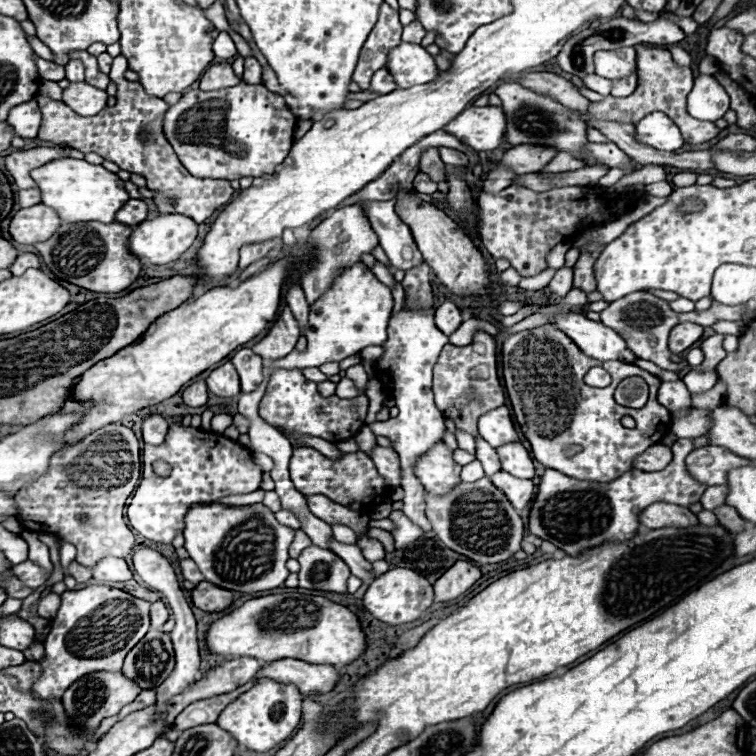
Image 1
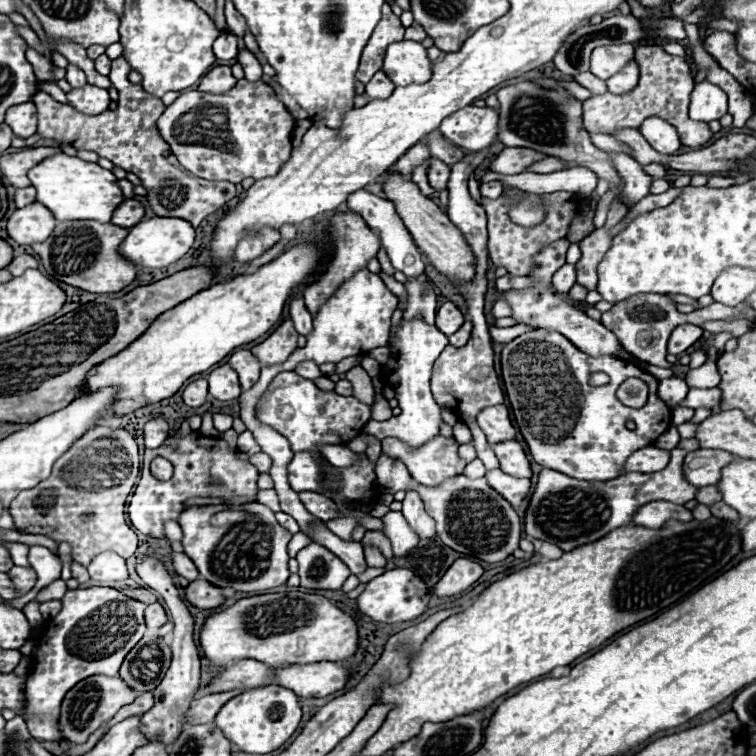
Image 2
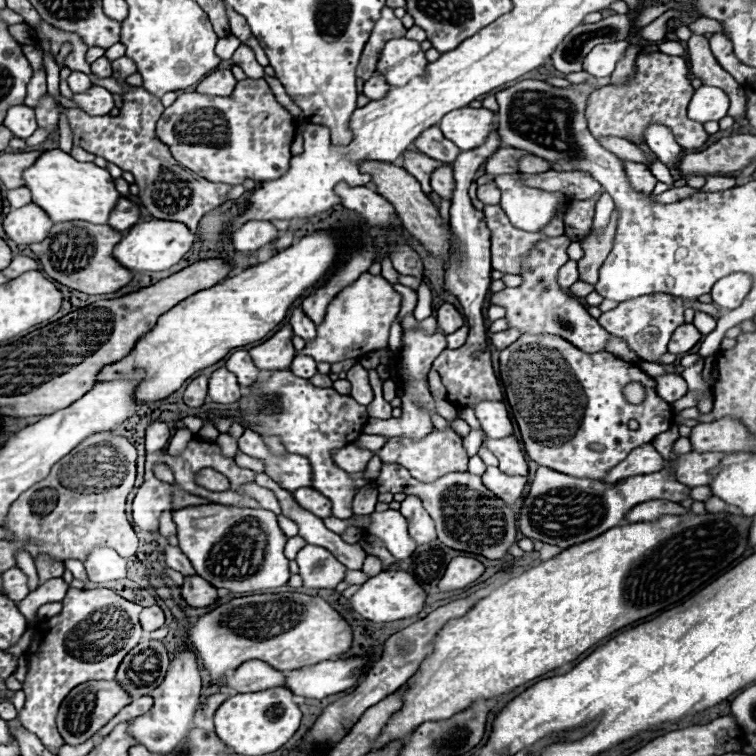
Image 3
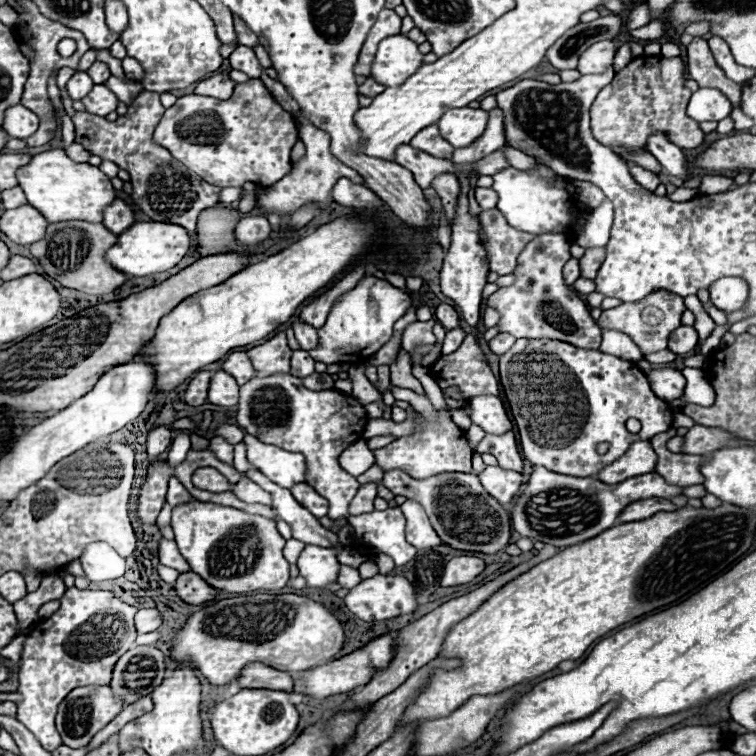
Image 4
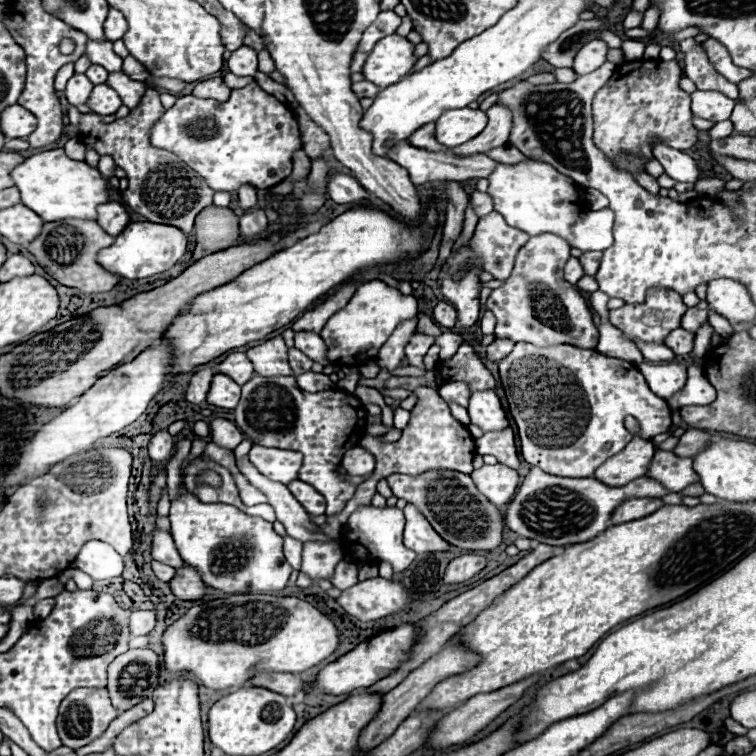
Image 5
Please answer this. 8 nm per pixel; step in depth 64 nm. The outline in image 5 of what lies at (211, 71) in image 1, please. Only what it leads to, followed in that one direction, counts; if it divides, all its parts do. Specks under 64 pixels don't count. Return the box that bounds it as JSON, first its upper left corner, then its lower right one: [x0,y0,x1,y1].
[192,78,230,102]

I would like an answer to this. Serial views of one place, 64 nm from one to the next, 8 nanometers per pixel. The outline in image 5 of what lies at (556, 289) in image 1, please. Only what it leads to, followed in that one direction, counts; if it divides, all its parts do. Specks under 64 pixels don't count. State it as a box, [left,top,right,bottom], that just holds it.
[564,258,584,284]

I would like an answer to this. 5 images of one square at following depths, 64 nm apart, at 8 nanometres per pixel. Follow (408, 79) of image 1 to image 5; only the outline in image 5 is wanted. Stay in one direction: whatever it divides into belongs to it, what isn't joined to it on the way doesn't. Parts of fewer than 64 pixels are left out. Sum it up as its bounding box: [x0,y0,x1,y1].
[364,34,414,88]

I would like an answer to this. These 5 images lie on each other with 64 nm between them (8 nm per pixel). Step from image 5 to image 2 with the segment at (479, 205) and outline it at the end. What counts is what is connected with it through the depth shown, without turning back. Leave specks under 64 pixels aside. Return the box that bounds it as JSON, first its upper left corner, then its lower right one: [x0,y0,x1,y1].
[480,182,502,200]

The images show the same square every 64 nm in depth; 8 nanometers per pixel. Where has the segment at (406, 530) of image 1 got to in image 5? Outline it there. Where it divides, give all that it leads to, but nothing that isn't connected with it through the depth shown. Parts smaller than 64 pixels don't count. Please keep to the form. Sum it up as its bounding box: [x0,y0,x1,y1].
[342,506,416,572]

